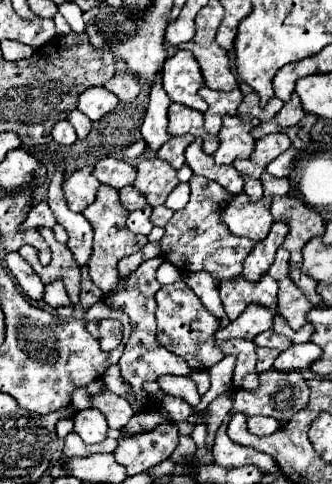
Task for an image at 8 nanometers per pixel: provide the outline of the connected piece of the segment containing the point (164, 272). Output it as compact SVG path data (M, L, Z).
M165 260L165 262L159 266L159 270L157 270L157 280L159 280L161 284L173 284L173 282L181 280L181 272L179 272L177 266L173 266L171 262Z

